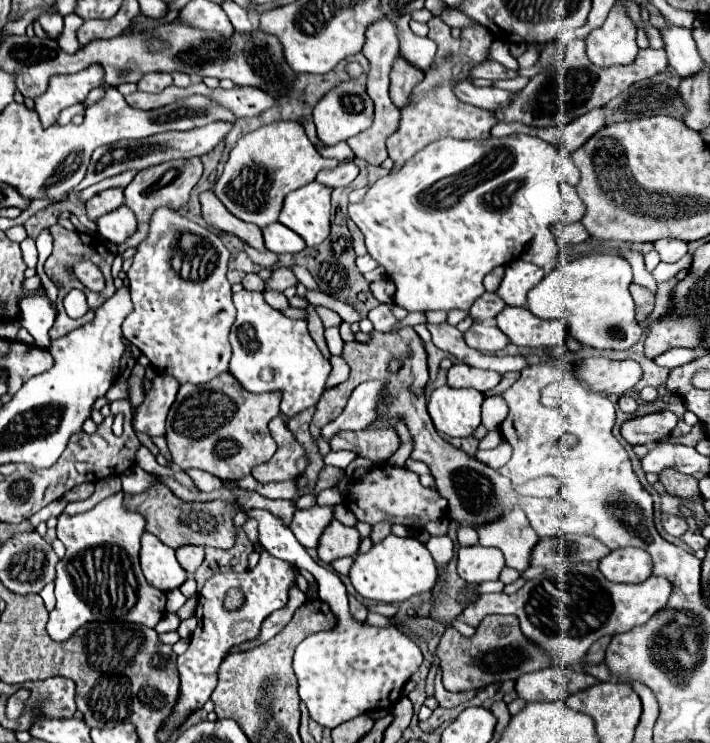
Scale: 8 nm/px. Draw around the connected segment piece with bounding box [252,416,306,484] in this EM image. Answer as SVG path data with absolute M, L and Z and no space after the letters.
M280 416L272 418L270 422L270 434L278 444L276 454L270 462L264 466L258 466L252 470L254 478L258 482L282 482L282 480L296 480L302 470L306 468L306 454L300 448L300 444L294 440L292 432L286 428L284 420Z

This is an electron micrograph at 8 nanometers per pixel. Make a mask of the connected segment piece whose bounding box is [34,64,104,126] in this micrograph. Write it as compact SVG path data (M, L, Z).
M90 64L88 68L74 74L58 74L48 82L48 90L34 98L34 108L44 126L54 124L56 116L72 106L82 102L92 88L102 86L104 70L100 64Z

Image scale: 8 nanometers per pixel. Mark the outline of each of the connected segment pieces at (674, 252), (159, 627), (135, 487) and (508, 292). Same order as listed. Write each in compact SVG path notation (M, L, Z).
M658 240L654 242L654 250L660 254L662 262L678 262L686 252L686 244L682 240Z
M166 614L158 624L156 624L156 632L170 632L170 630L176 630L180 624L180 616L178 614Z
M134 464L130 470L126 470L124 474L120 474L120 480L122 480L122 490L124 490L124 492L130 492L130 494L142 492L142 490L146 490L148 486L152 486L154 482L160 482L158 476L148 474L146 470L142 470L142 468L136 466L136 464Z
M514 260L506 264L506 276L496 294L508 306L526 306L526 294L544 278L544 270L526 260Z

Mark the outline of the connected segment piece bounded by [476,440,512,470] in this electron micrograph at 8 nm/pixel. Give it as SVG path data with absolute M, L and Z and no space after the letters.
M502 440L502 444L496 446L494 450L478 450L478 452L476 452L476 458L478 458L480 462L484 462L486 466L492 466L494 470L498 470L498 468L502 468L502 466L508 462L510 452L512 452L512 450L510 450L508 442Z

